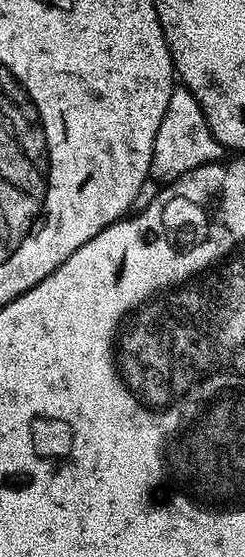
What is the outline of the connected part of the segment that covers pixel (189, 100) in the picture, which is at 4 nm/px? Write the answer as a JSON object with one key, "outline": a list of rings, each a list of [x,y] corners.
{"outline":[[[184,88],[174,89],[172,100],[168,100],[168,108],[164,112],[164,120],[160,120],[160,132],[156,132],[150,177],[159,184],[175,182],[180,176],[204,164],[219,161],[220,154],[218,153],[220,153],[218,141],[212,136],[204,120],[204,112],[200,104],[196,104],[194,97]]]}

